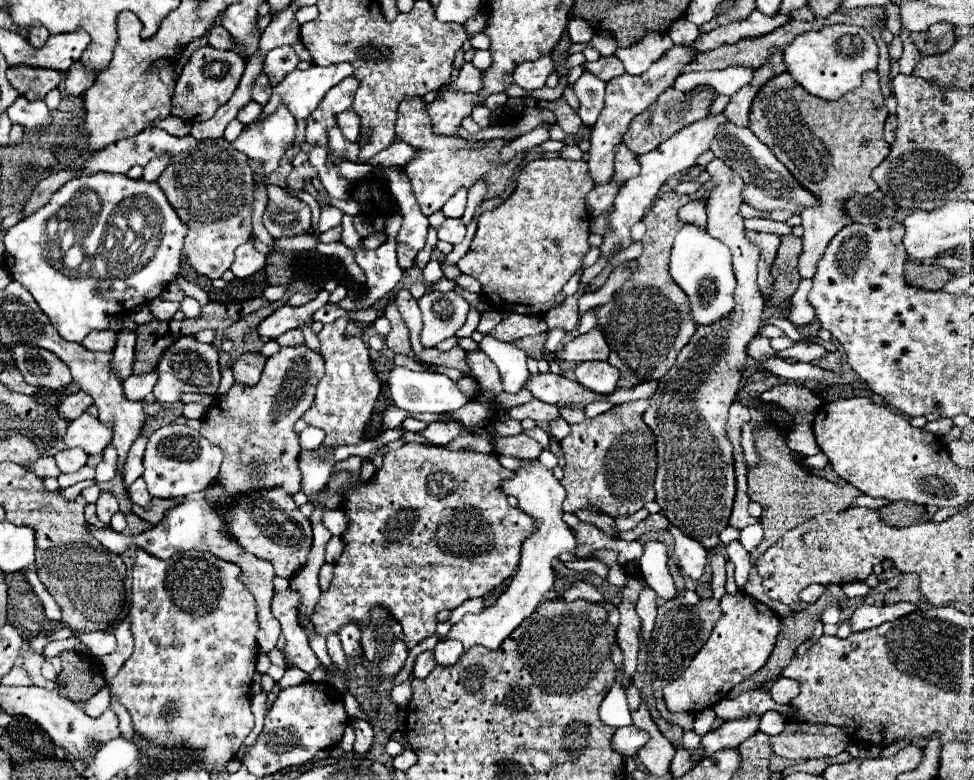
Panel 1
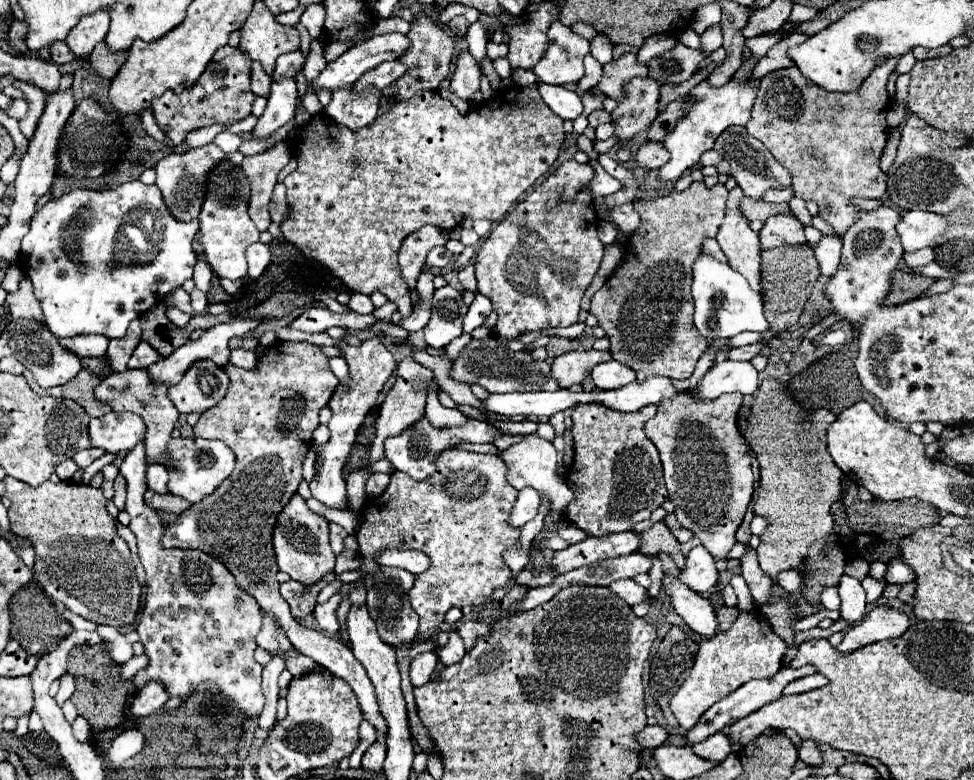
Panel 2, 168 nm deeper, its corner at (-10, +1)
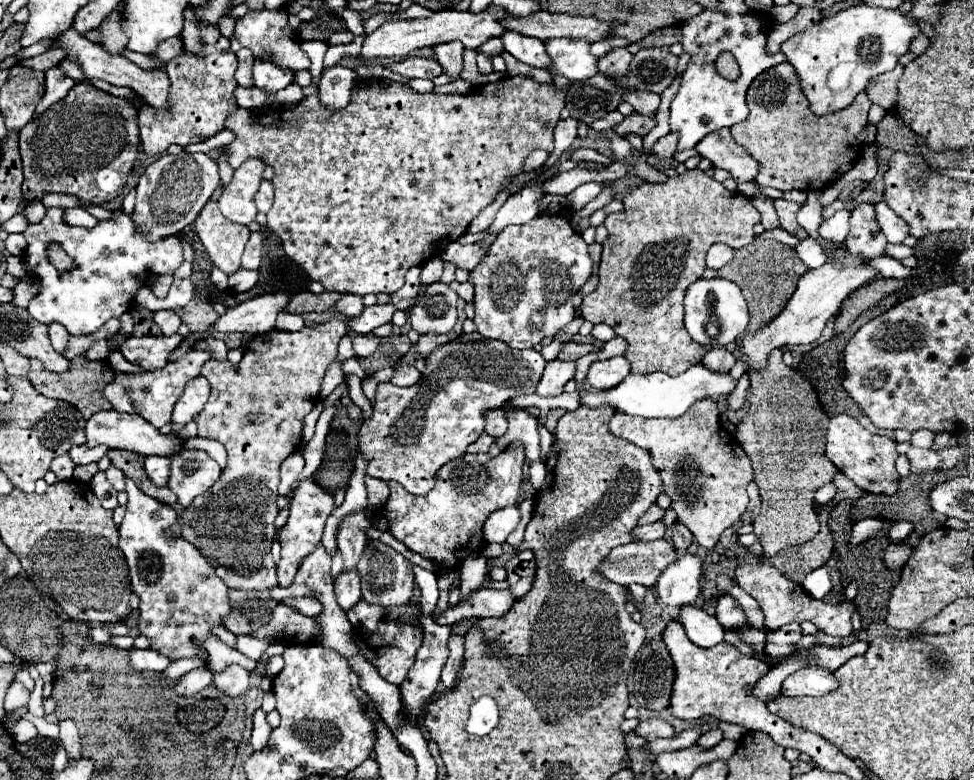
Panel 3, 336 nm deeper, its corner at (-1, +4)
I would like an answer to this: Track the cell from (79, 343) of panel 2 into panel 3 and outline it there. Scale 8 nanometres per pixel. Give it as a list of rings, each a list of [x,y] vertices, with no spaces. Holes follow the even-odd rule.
[[[51,323],[49,325],[49,339],[51,339],[51,345],[53,345],[53,349],[57,353],[63,353],[67,349],[69,337],[71,335],[69,335],[69,331],[63,325],[59,325],[59,323]]]

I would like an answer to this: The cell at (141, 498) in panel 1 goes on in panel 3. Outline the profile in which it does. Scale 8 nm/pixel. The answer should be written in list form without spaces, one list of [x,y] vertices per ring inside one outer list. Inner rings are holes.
[[[145,457],[143,469],[157,487],[167,487],[167,477],[169,477],[169,459],[167,457]]]

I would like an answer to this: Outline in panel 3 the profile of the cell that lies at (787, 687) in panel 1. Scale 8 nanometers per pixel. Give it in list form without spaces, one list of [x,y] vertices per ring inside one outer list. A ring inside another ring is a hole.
[[[805,667],[785,679],[785,685],[781,685],[781,693],[791,697],[799,697],[799,695],[819,697],[835,691],[837,685],[839,683],[835,681],[833,673],[819,667]]]

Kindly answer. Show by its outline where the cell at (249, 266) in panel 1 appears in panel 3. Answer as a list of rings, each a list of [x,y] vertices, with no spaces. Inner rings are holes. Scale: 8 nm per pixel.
[[[251,233],[247,245],[245,245],[245,253],[243,253],[243,267],[245,269],[259,269],[261,263],[261,249],[263,249],[263,237],[261,233]]]

